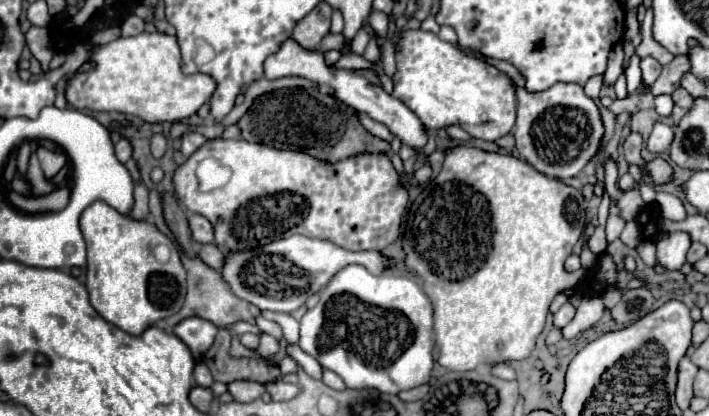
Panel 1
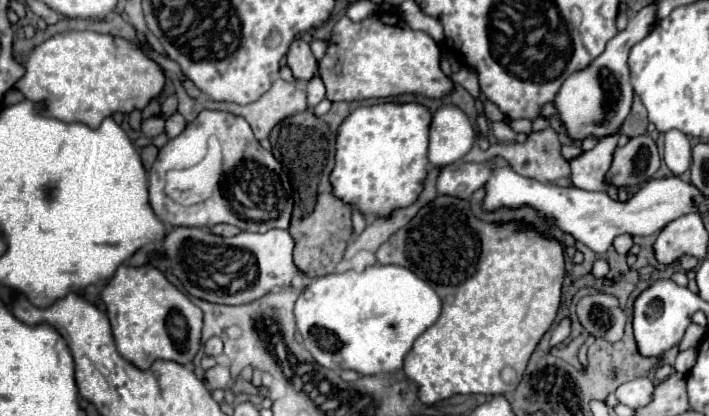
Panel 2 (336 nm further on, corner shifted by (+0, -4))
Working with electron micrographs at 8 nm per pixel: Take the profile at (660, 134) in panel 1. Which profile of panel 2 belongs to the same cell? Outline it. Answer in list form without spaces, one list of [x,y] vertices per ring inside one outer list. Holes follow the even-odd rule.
[[[648,134],[630,138],[626,146],[618,146],[614,150],[606,182],[616,188],[642,186],[660,168],[660,162],[656,142]]]

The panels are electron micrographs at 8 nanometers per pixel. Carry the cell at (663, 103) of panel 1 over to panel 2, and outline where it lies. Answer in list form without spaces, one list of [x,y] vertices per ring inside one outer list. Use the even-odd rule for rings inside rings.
[[[666,132],[664,134],[664,162],[674,176],[680,176],[688,170],[692,160],[692,146],[684,132]]]

